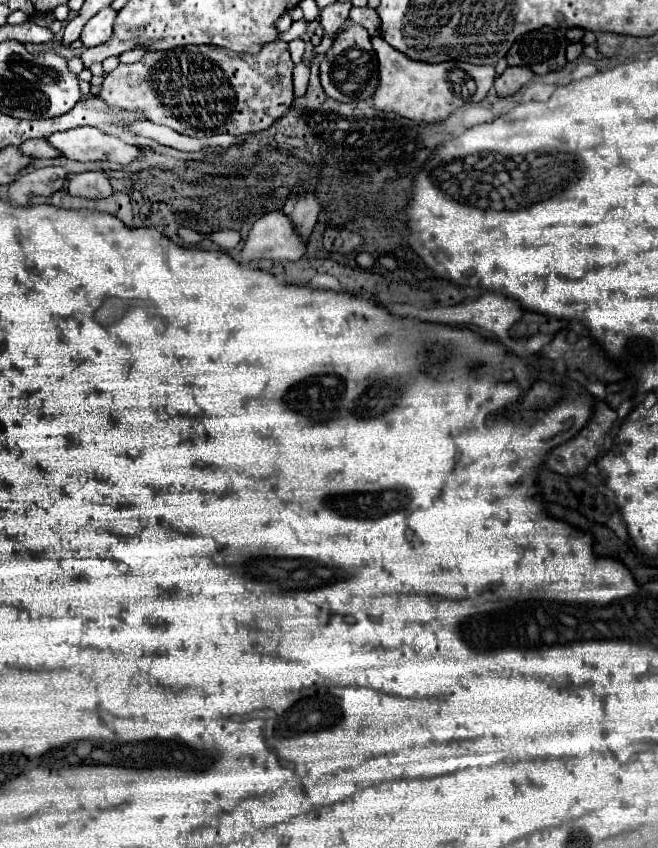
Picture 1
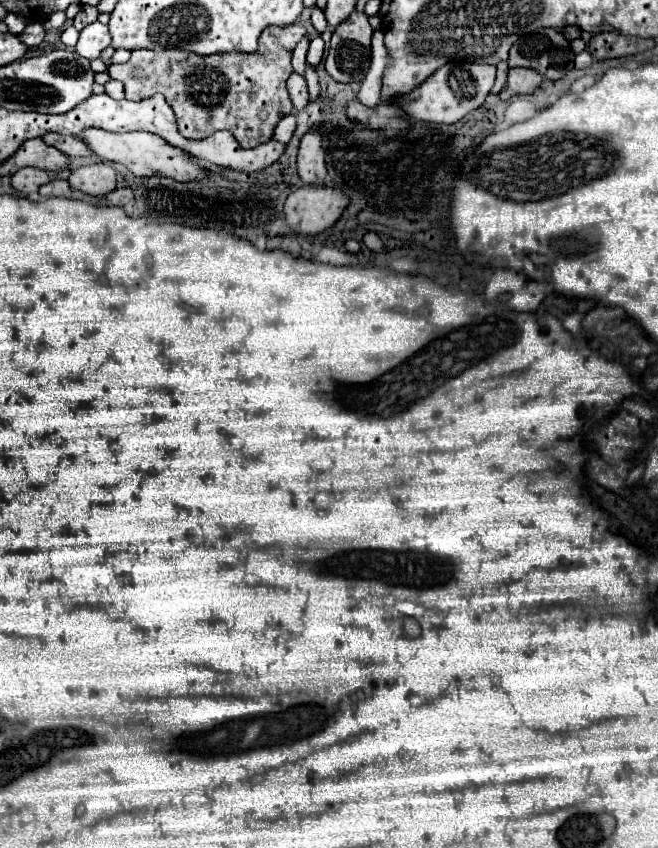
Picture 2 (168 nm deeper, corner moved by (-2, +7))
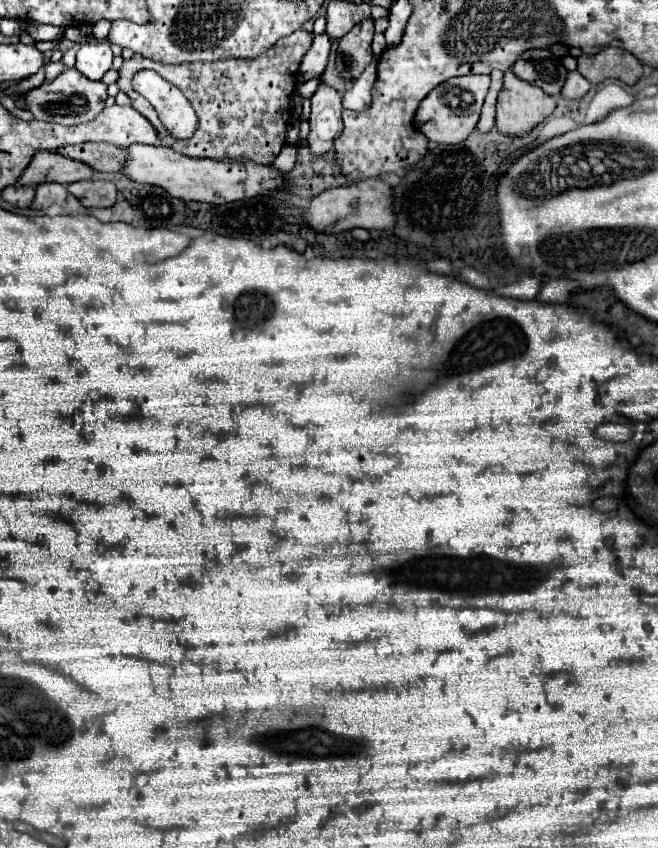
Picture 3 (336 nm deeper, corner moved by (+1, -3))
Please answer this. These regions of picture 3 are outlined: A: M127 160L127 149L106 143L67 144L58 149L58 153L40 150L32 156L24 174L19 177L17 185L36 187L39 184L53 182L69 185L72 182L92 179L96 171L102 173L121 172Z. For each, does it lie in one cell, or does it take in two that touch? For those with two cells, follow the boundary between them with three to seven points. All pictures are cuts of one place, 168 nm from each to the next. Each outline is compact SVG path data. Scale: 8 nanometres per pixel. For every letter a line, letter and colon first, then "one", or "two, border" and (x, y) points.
A: two, border (57, 153), (79, 159), (87, 163), (95, 171)

